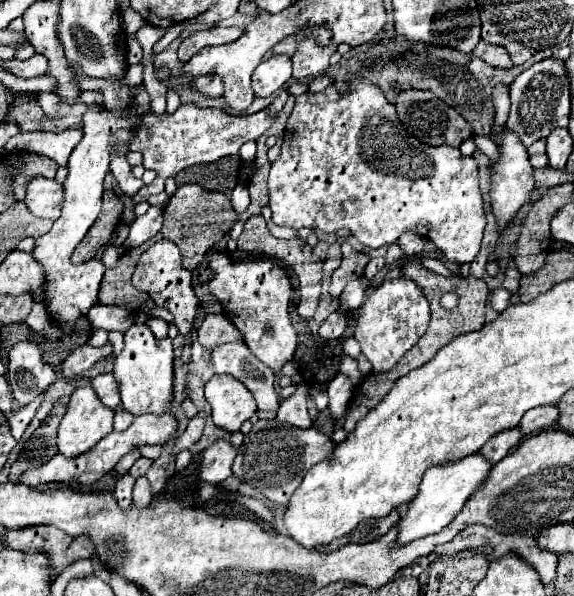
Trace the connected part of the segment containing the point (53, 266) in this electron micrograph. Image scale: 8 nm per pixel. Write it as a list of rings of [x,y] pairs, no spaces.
[[[144,86],[134,90],[130,94],[130,102],[126,110],[110,112],[108,108],[100,108],[96,104],[88,106],[82,116],[82,140],[72,150],[68,160],[68,178],[64,182],[64,206],[62,216],[54,222],[52,230],[44,236],[34,240],[32,258],[44,266],[46,272],[46,286],[44,286],[44,308],[52,322],[58,324],[70,324],[80,316],[86,316],[92,306],[98,304],[98,288],[104,276],[104,264],[95,258],[82,263],[72,264],[70,256],[72,250],[80,244],[88,228],[94,224],[94,220],[100,214],[102,194],[104,194],[104,178],[110,170],[112,154],[128,154],[130,152],[130,140],[138,126],[142,124],[142,116],[150,112],[150,96]]]

